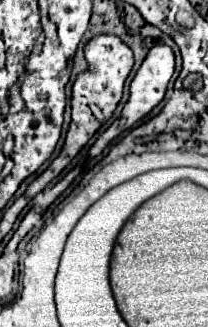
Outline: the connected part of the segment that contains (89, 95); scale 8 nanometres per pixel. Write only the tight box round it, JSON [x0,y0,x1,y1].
[25,34,134,199]

